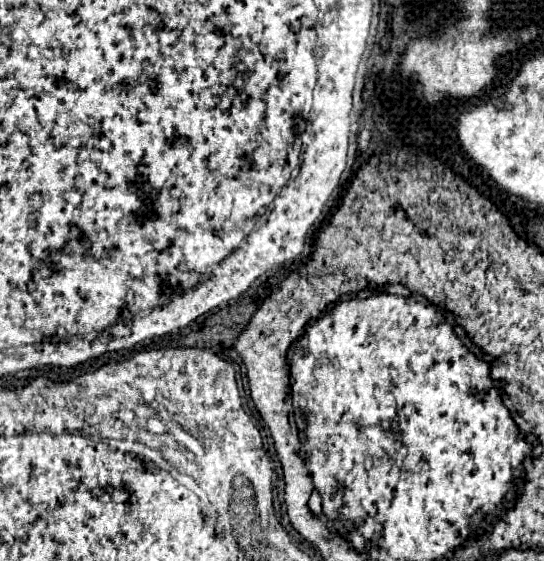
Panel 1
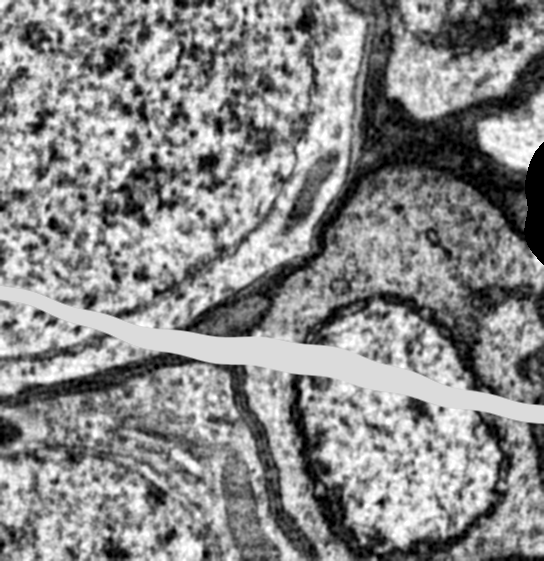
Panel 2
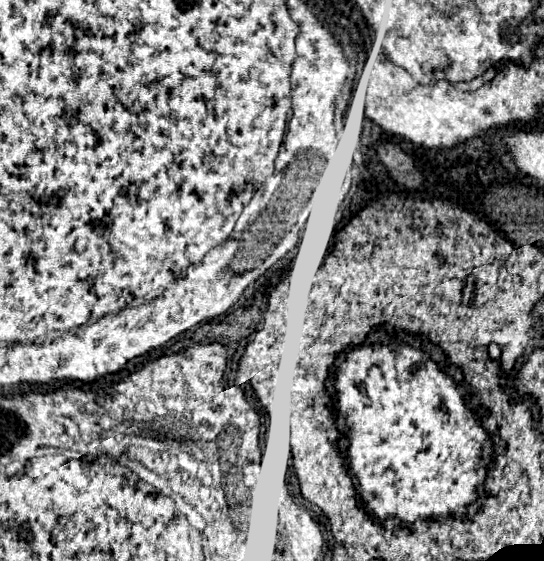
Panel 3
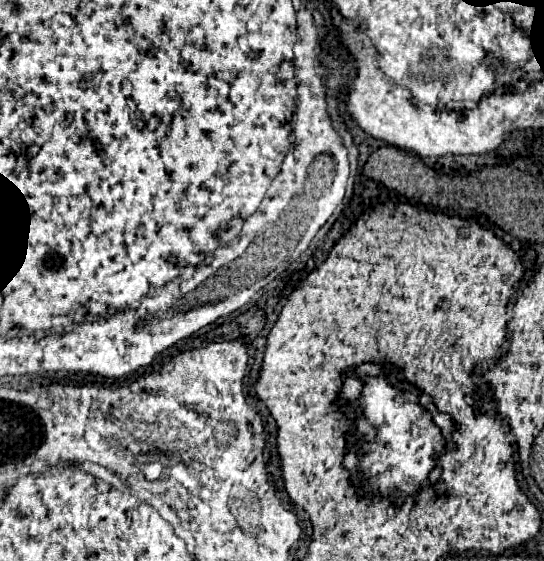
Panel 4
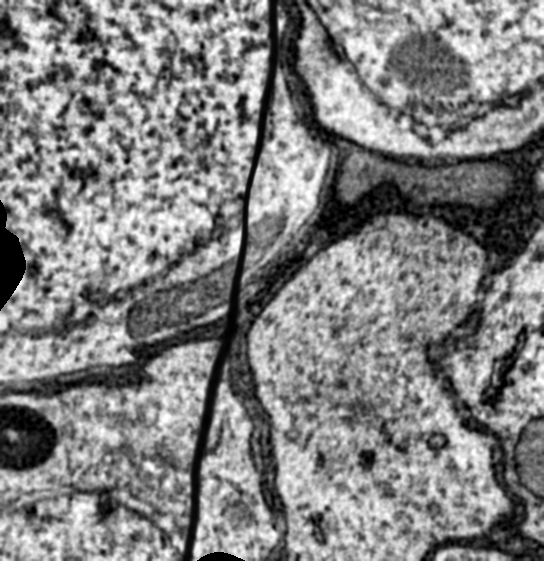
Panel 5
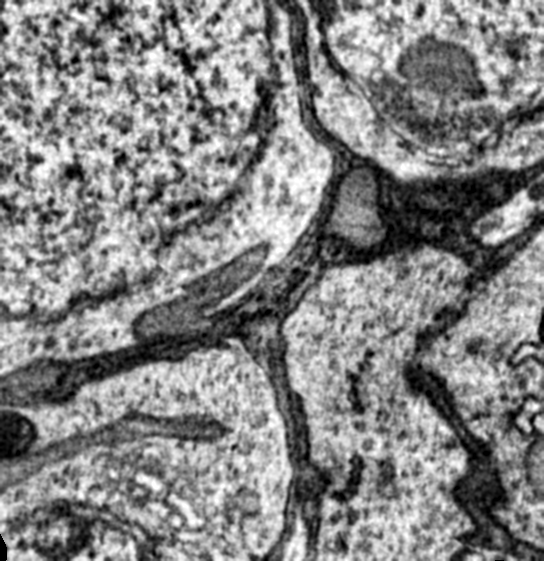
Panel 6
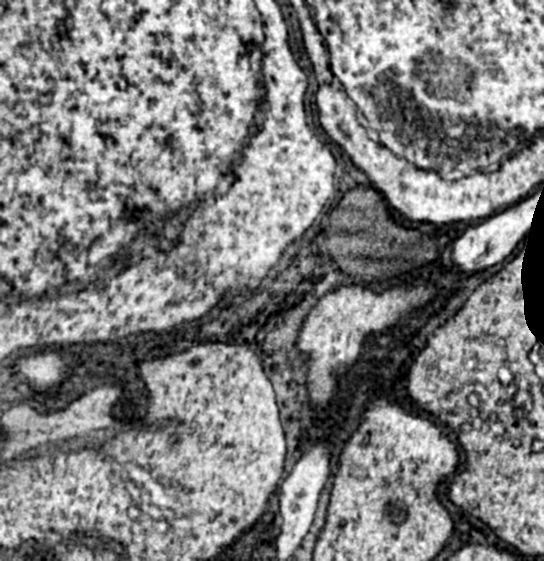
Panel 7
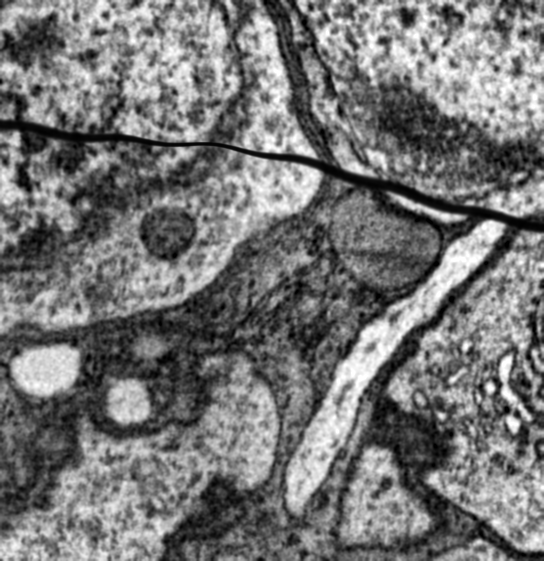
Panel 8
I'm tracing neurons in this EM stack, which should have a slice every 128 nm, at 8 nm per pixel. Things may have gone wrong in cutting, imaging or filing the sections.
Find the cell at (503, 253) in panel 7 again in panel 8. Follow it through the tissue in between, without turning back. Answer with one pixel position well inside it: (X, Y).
(326, 435)

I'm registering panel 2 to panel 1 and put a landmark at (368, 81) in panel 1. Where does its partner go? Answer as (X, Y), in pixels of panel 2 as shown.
(369, 76)

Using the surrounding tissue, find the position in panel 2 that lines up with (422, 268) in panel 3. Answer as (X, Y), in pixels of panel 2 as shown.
(422, 256)

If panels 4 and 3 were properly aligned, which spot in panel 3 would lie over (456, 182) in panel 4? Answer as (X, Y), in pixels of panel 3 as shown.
(460, 188)

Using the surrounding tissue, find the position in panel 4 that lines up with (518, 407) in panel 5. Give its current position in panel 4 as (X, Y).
(532, 414)

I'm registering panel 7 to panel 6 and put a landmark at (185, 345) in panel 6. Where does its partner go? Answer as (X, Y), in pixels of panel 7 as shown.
(180, 341)

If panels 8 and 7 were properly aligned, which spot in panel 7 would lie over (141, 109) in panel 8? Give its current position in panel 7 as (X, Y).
(142, 103)

